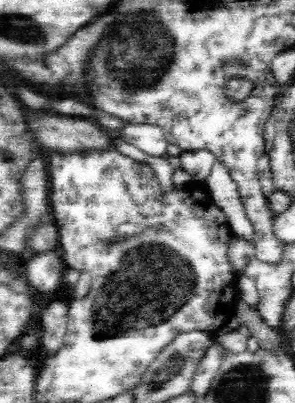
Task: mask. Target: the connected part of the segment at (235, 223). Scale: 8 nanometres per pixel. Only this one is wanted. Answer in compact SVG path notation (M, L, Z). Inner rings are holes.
M215 160L211 170L204 183L208 195L226 213L232 235L243 237L254 245L253 224L245 214L245 206L235 181L221 160Z

